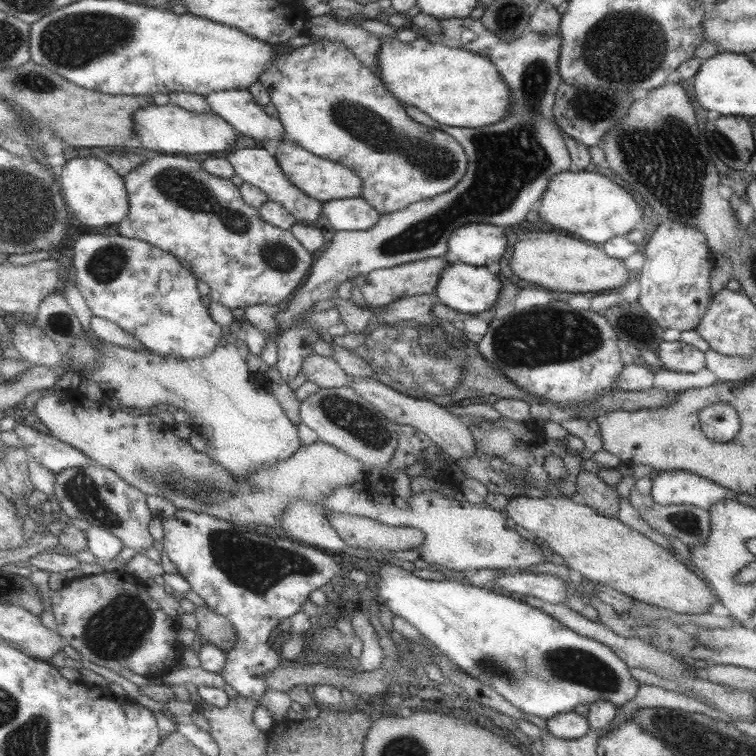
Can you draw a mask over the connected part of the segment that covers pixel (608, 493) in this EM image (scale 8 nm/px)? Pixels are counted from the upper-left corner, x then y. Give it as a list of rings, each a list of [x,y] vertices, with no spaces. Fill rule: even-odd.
[[[583,471],[576,479],[577,503],[594,508],[601,516],[618,517],[620,498],[615,487],[600,480],[596,473]]]

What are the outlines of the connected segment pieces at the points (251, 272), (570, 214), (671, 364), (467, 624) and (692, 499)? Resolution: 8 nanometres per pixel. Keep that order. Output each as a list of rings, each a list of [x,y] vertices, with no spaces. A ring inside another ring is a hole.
[[[156,156],[156,160],[146,161],[125,177],[131,192],[131,212],[119,224],[121,234],[147,240],[156,247],[190,260],[198,278],[210,284],[206,284],[206,290],[214,288],[214,292],[210,292],[212,301],[245,310],[257,304],[278,306],[280,302],[292,299],[304,278],[315,267],[314,254],[308,251],[293,230],[268,222],[260,208],[248,204],[241,186],[236,186],[232,179],[214,176],[203,162],[180,156]]]
[[[571,169],[559,172],[549,179],[548,186],[536,207],[537,214],[548,224],[566,230],[570,234],[576,234],[582,240],[588,240],[588,242],[594,242],[594,244],[600,244],[601,246],[615,236],[628,235],[634,228],[640,227],[640,220],[642,220],[642,208],[638,206],[636,196],[630,196],[622,186],[618,186],[618,182],[614,177],[607,177],[600,173],[585,170]]]
[[[663,341],[655,349],[665,369],[697,373],[706,367],[705,352],[682,341]]]
[[[382,562],[378,576],[379,601],[413,624],[456,666],[502,694],[508,702],[528,715],[552,718],[574,711],[578,704],[590,705],[597,700],[609,700],[620,709],[637,695],[638,680],[630,675],[629,666],[609,646],[574,632],[520,599],[453,580],[424,580],[390,562]]]
[[[682,470],[662,471],[653,474],[651,497],[663,506],[689,504],[710,510],[712,503],[722,499],[736,499],[738,493],[714,481]]]

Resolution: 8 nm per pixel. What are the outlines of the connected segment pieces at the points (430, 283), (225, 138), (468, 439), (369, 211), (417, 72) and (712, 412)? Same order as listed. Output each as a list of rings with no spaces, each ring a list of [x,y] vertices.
[[[440,256],[427,258],[424,260],[414,260],[411,263],[400,264],[397,267],[381,268],[371,272],[367,276],[366,282],[362,286],[362,292],[366,301],[374,308],[383,306],[388,307],[401,298],[414,296],[418,294],[431,294],[435,292],[435,288],[442,278],[444,270],[448,263],[452,263],[453,258],[448,256]]]
[[[173,102],[166,106],[154,104],[150,108],[141,108],[135,117],[135,129],[141,142],[142,151],[148,154],[214,154],[234,150],[238,131],[234,131],[231,122],[220,114],[210,115],[190,112]]]
[[[358,378],[351,384],[364,398],[371,400],[386,416],[398,424],[407,424],[420,429],[428,435],[440,451],[458,460],[460,458],[470,458],[478,450],[476,441],[472,436],[468,423],[463,423],[459,417],[450,413],[445,406],[438,405],[431,400],[423,400],[416,396],[416,391],[407,393],[406,391],[396,390],[388,383],[384,384],[383,379]]]
[[[363,196],[328,201],[324,212],[336,231],[367,231],[375,227],[384,215]]]
[[[386,38],[379,58],[379,75],[384,79],[390,92],[396,95],[400,103],[406,106],[416,106],[426,112],[430,118],[438,120],[446,126],[480,128],[486,124],[494,124],[509,115],[512,106],[510,89],[497,71],[496,66],[474,52],[462,48],[452,48],[442,42],[430,42],[426,38],[418,38],[411,42],[401,42],[400,38]]]
[[[725,402],[703,408],[698,418],[701,430],[712,441],[730,442],[740,430],[740,419],[736,409]]]

